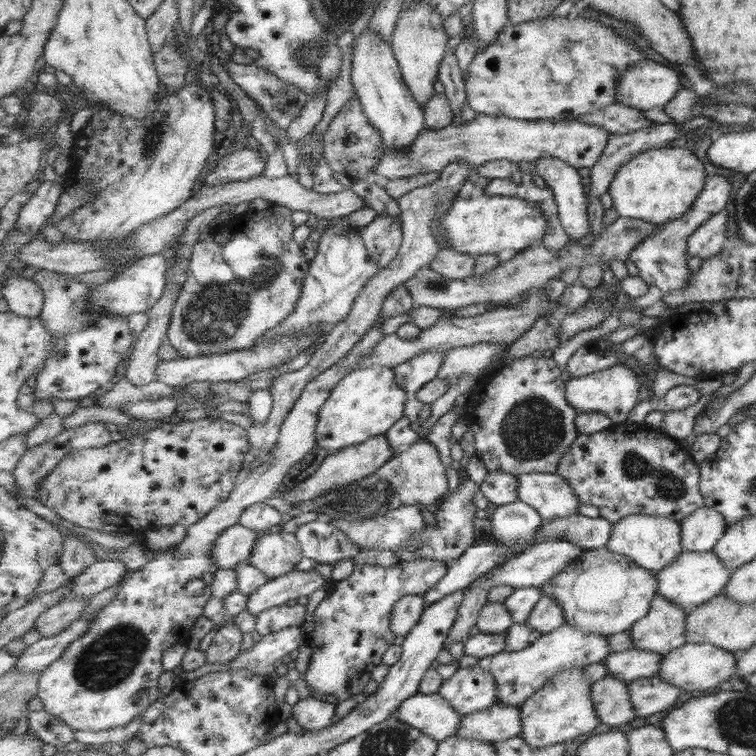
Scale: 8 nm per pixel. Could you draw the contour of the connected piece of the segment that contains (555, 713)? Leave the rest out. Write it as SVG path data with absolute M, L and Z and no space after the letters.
M573 667L557 673L542 689L529 697L521 706L521 735L525 737L527 744L531 747L545 747L566 743L595 730L602 722L599 711L593 704L593 684L593 680L587 674L587 668Z

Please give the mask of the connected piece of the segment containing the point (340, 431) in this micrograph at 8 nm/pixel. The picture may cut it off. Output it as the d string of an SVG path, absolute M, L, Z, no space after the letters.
M369 366L352 371L335 386L329 400L326 400L323 408L320 408L317 444L329 452L336 452L339 449L365 442L373 436L386 435L399 420L406 416L405 406L407 406L407 398L410 395L397 383L397 373L394 368Z

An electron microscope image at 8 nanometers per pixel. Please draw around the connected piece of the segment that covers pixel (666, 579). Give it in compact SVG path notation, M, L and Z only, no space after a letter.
M682 551L667 567L656 572L658 578L656 594L665 597L681 608L685 608L685 610L689 610L721 593L730 574L731 571L719 561L719 557L715 557L713 551Z

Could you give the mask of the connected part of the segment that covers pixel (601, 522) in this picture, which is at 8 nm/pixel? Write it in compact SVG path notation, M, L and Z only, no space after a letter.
M583 514L547 520L531 545L537 545L551 537L567 537L569 541L585 547L585 550L606 547L611 538L613 526L613 521L609 519L593 518Z

